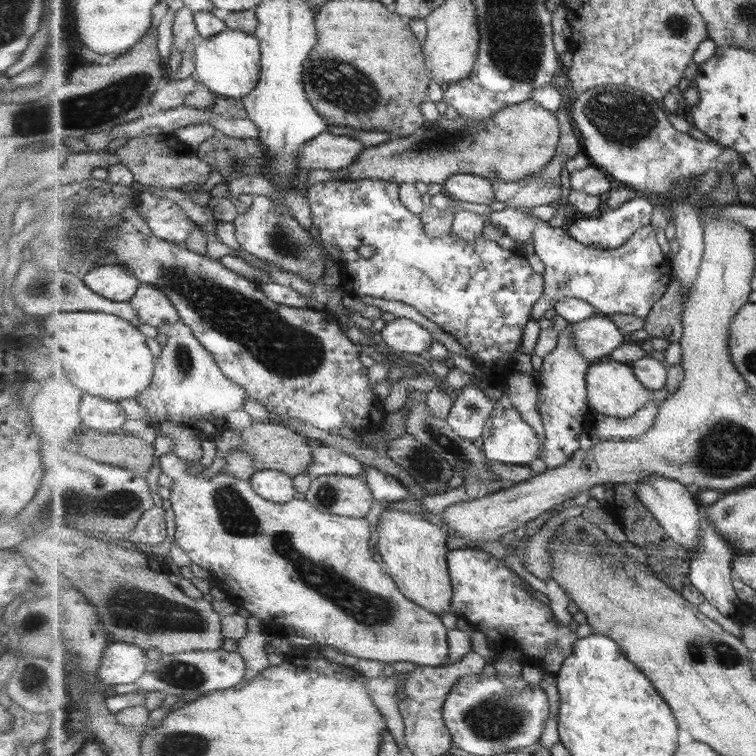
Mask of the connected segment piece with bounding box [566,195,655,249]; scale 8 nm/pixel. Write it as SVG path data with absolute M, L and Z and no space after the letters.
M644 195L629 200L617 210L607 211L601 218L581 217L566 227L577 242L604 249L624 245L641 226L651 224L653 202Z

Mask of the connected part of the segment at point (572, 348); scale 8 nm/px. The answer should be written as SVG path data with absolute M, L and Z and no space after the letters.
M573 324L559 333L558 345L544 358L540 377L539 411L544 422L546 441L541 442L540 459L547 468L563 466L581 448L579 434L586 432L593 435L589 427L595 421L596 412L589 402L587 373L591 362L580 352L575 344L572 332Z

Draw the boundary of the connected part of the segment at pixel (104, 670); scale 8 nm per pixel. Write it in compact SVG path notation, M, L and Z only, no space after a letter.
M127 642L109 644L101 659L98 676L107 686L135 684L148 668L146 651Z

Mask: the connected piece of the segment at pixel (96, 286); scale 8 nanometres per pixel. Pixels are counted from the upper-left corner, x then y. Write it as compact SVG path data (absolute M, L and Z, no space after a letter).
M112 261L100 265L87 273L83 280L85 285L97 294L115 302L127 302L132 298L123 298L123 268Z

